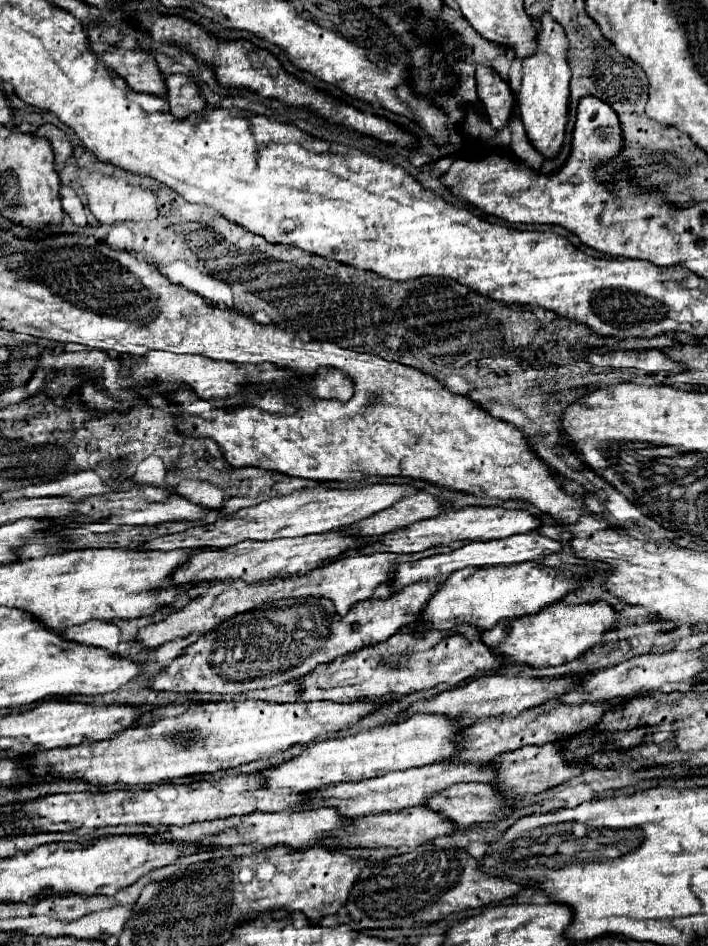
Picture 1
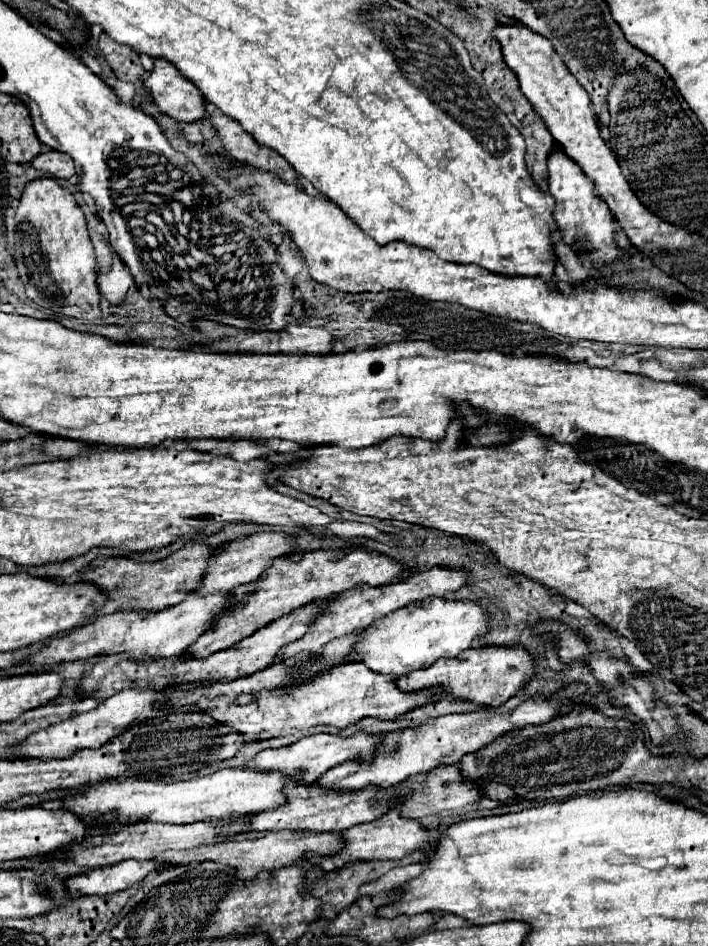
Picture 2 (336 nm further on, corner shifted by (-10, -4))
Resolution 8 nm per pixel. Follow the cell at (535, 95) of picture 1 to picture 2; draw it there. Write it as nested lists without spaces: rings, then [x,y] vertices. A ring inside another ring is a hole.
[[[554,145],[550,155],[548,155],[548,185],[550,193],[556,201],[554,209],[554,219],[558,223],[562,239],[572,245],[576,251],[588,251],[592,253],[592,263],[594,265],[604,265],[610,263],[620,255],[616,251],[616,241],[614,241],[614,217],[608,209],[608,205],[596,195],[592,179],[584,175],[584,171],[572,161],[570,157],[564,155],[562,147]]]

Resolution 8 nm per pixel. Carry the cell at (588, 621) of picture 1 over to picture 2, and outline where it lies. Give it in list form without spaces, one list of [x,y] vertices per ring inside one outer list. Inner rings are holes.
[[[486,645],[486,647],[472,647],[456,659],[440,659],[430,667],[416,669],[404,677],[396,677],[396,683],[402,691],[420,691],[426,687],[442,685],[452,699],[468,699],[478,705],[498,707],[508,697],[524,689],[532,673],[534,673],[534,661],[530,653],[524,653],[524,649],[504,649],[502,645],[496,647]]]

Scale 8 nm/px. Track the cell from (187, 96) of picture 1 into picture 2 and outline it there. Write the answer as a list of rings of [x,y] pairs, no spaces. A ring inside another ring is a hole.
[[[218,109],[210,115],[210,121],[218,133],[218,137],[222,139],[224,151],[240,161],[240,163],[248,163],[254,165],[258,169],[268,169],[276,175],[280,175],[286,183],[298,183],[296,171],[284,161],[284,157],[280,157],[274,149],[268,149],[264,145],[260,145],[250,133],[246,133],[238,121],[224,117],[224,113],[220,113]]]

